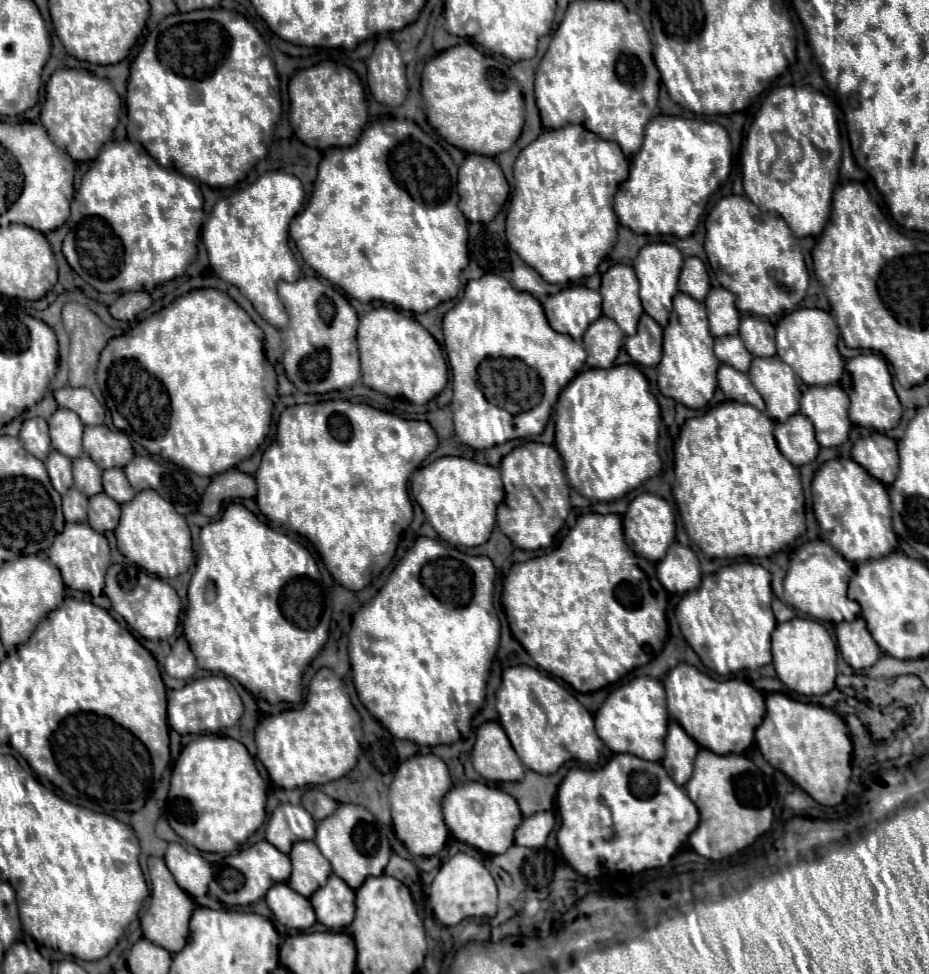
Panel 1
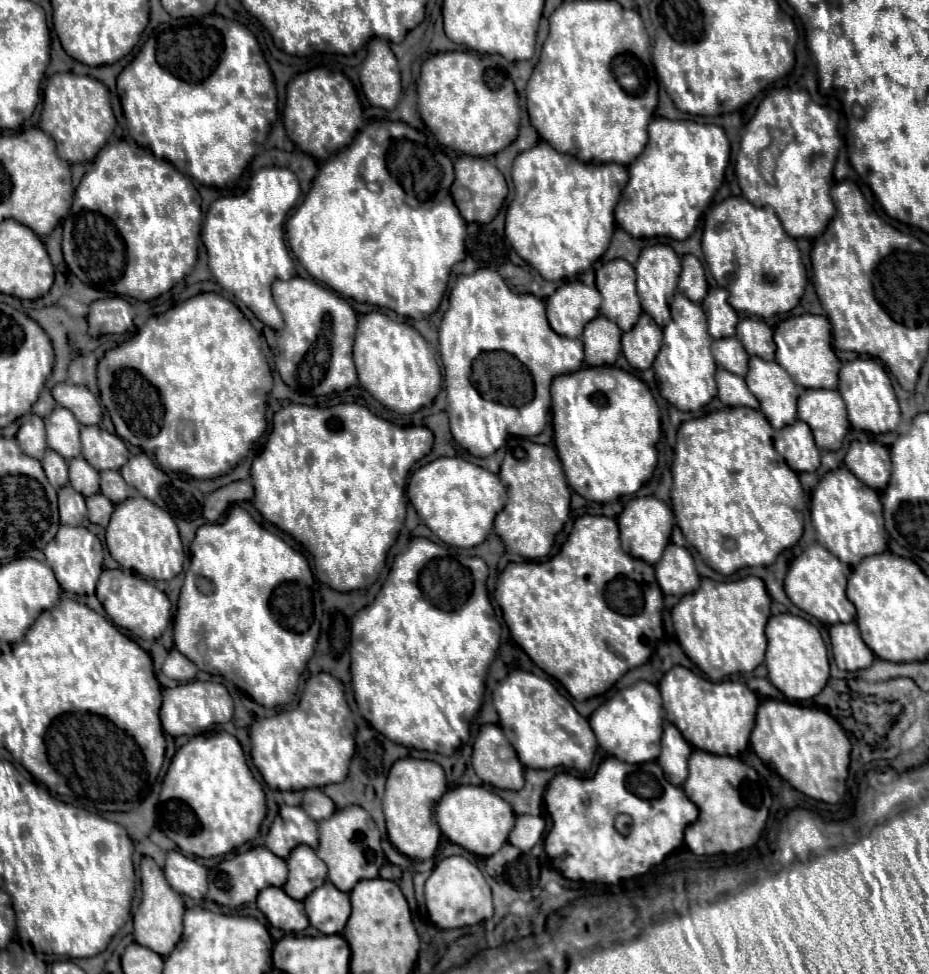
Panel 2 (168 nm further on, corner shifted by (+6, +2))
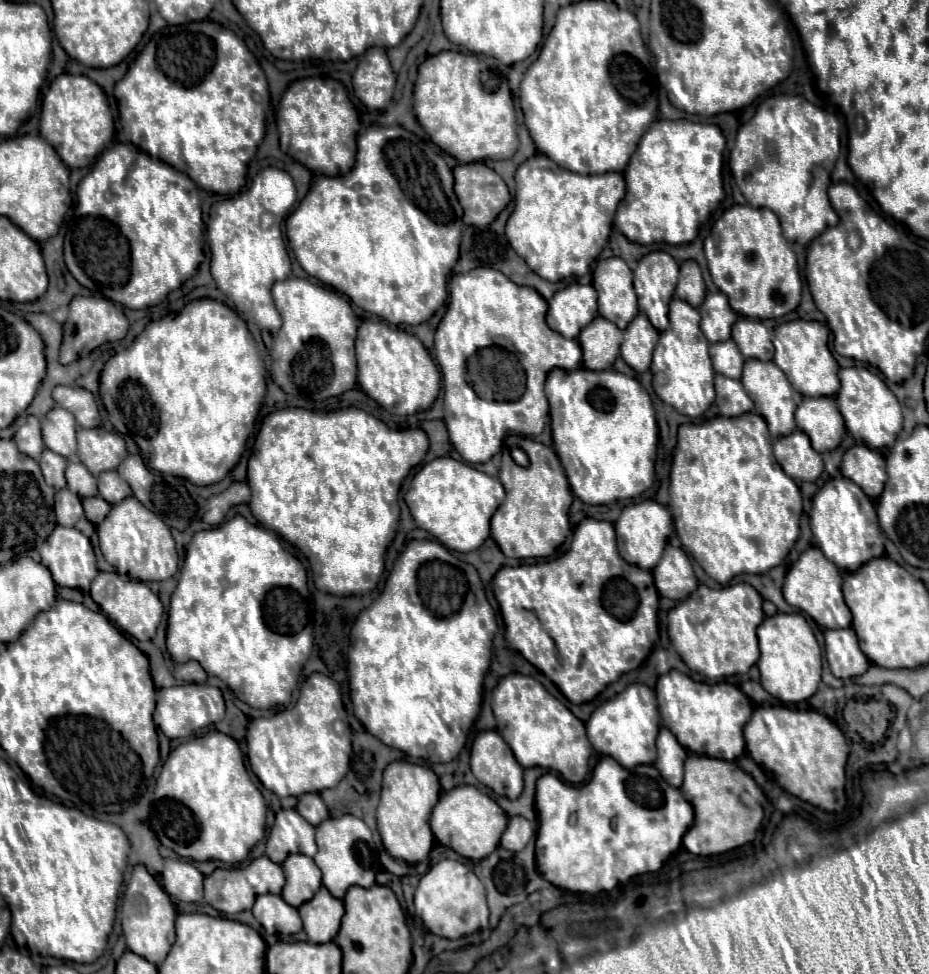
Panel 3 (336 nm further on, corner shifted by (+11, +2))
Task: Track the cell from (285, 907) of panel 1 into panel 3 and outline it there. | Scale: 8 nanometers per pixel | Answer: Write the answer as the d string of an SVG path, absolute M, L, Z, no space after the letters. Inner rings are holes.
M262 894L254 902L254 918L264 926L268 934L296 934L302 930L302 920L296 908L290 908L276 894Z

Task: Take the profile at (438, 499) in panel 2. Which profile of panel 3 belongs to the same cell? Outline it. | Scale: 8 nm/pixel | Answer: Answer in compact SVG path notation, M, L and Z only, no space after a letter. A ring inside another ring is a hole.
M436 458L424 464L404 496L418 528L430 532L440 544L458 552L472 552L490 536L490 516L504 500L502 484L454 458Z

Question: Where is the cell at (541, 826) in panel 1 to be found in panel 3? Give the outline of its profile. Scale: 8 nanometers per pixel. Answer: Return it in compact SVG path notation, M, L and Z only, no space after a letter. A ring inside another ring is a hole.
M512 816L506 832L502 834L500 844L512 852L520 852L524 850L524 846L530 842L532 836L534 836L534 826L522 816Z

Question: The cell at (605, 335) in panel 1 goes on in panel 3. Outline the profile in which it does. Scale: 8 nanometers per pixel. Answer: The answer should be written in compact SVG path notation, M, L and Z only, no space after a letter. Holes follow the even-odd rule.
M596 316L578 336L578 342L582 346L582 360L588 370L606 370L614 364L620 344L622 344L622 332L616 324L610 324L610 320L602 320L602 316Z

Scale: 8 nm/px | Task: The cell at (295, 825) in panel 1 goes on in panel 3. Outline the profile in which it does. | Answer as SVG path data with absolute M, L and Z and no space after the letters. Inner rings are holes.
M282 808L276 814L274 826L270 828L270 836L266 840L266 856L282 864L290 852L302 852L306 856L316 854L314 826L302 820L294 808Z

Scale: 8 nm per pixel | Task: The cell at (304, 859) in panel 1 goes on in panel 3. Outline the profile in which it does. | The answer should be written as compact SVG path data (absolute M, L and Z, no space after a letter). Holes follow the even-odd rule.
M290 854L282 862L282 868L286 874L286 884L284 884L280 896L290 906L298 908L306 900L310 900L310 896L314 896L314 892L320 888L322 872L314 864L314 860L304 854Z

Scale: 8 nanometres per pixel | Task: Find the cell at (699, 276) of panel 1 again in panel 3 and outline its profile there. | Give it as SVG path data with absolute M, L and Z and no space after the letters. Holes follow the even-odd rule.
M686 260L680 264L680 278L676 286L676 298L686 300L694 308L698 308L706 296L706 286L702 280L700 266L694 260Z

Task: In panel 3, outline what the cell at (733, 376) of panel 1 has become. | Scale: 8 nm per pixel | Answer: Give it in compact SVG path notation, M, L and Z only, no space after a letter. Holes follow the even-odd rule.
M716 374L714 388L716 388L716 404L722 416L740 416L744 412L754 410L754 402L742 388L740 380Z

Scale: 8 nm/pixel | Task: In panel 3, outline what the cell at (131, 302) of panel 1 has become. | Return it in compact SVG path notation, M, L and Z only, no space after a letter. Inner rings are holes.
M76 296L70 302L70 314L68 320L64 322L64 340L60 348L60 362L68 364L76 360L78 356L86 356L90 350L104 342L114 342L122 340L128 332L128 318L124 312L106 298L96 298L96 296Z

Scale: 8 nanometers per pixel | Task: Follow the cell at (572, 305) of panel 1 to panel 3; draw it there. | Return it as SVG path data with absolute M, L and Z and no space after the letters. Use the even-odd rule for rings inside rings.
M578 282L558 290L548 302L546 322L548 326L562 334L564 338L576 338L578 332L590 324L596 316L596 292L592 286L582 286Z

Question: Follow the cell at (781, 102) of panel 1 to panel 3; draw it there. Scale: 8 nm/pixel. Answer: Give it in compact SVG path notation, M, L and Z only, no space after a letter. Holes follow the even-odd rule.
M773 95L766 97L758 106L752 120L738 130L735 146L730 153L730 169L748 204L754 208L770 208L780 218L784 236L790 242L800 242L806 246L816 236L820 236L824 228L838 224L838 216L828 200L826 190L830 186L830 172L839 153L840 124L834 114L810 104L802 96Z

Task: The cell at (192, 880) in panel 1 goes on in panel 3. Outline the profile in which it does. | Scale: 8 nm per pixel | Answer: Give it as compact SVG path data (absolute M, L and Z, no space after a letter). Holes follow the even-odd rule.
M166 858L162 872L164 890L182 902L200 902L202 900L202 882L204 876L190 862Z

